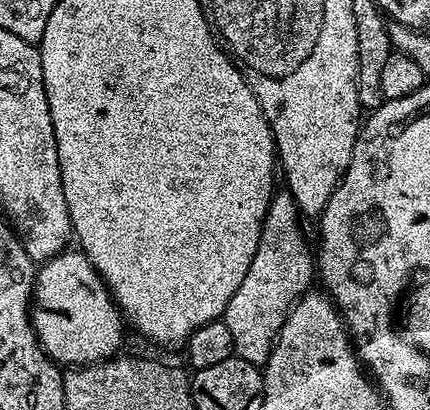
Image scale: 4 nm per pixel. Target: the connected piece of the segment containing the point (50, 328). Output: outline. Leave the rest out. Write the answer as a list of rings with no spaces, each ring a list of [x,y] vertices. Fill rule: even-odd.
[[[71,251],[42,261],[29,311],[39,345],[51,360],[60,366],[86,366],[110,360],[122,349],[125,321],[86,254]]]

